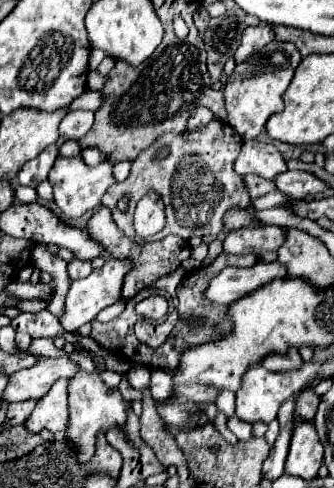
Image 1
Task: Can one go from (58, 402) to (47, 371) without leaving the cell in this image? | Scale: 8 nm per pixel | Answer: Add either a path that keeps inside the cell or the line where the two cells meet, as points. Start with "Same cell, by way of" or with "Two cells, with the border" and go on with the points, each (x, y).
Two cells, with the border (38, 400), (47, 395), (55, 381), (62, 378), (70, 380)

